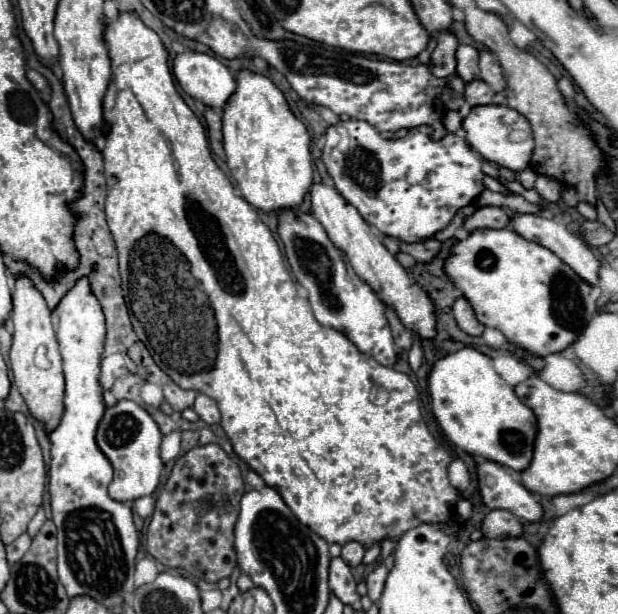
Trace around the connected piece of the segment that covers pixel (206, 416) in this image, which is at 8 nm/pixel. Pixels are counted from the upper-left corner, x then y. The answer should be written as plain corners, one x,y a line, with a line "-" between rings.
197,394
195,398
195,406
193,410
199,414
199,418
207,424
219,424
221,422
221,412
215,404
215,400
211,396
205,396
205,394

